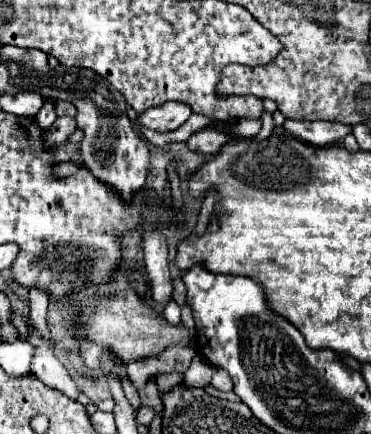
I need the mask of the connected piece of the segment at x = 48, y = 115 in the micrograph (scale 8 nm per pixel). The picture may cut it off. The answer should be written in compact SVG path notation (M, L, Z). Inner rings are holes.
M51 103L43 105L43 107L41 107L41 111L39 111L39 113L37 113L37 117L35 117L35 121L39 121L39 125L43 127L43 131L45 131L45 129L49 129L49 127L55 123L55 119L57 119L57 115L55 115L55 109L53 109L53 105L51 105Z

